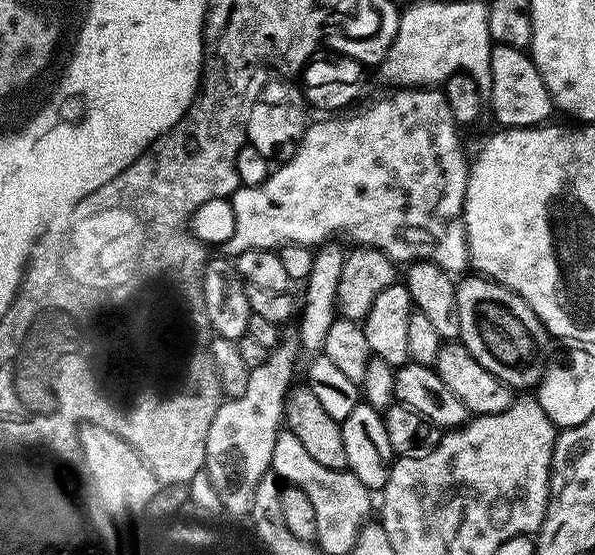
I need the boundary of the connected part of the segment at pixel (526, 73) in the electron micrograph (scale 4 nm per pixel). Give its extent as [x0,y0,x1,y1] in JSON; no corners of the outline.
[488,45,555,128]

